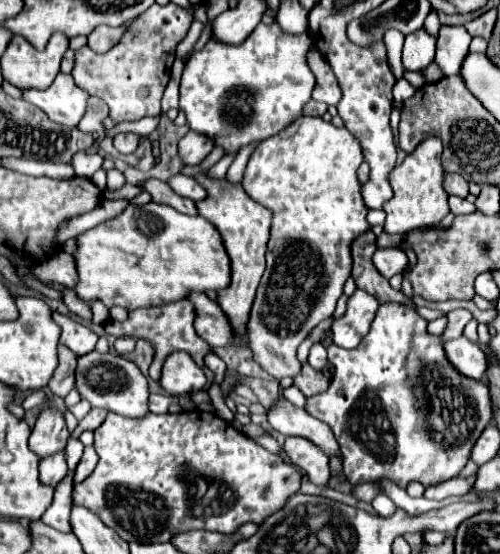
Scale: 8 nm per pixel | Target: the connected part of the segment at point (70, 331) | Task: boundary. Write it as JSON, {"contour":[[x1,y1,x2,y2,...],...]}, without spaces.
{"contour":[[53,312,53,320,61,326,61,344,65,344,69,350,73,350,77,356,85,356,95,350,97,334,89,330,87,326,75,322,69,316,63,316,59,312]]}

